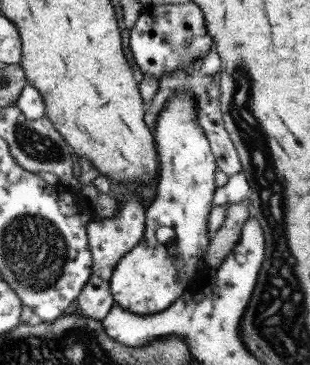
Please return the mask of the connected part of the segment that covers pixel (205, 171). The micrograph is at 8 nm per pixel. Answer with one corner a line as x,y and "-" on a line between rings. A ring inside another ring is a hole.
180,91
174,97
168,99
156,121
153,133
161,167
159,167
157,181
155,182
155,197
146,208
143,239
119,260
110,279
110,290
115,304
119,304
131,313
159,313
175,303
187,287
183,283
192,283
193,277
197,276
195,273
200,272
198,268
202,266
202,259
205,260
202,255
206,253
212,241
213,235
210,235
208,228
208,217
212,210
216,190
215,171
217,171
217,167
209,140
198,122
196,105
196,99
192,93
-
159,227
171,227
175,231
175,239
166,244
157,242
155,233
157,233

